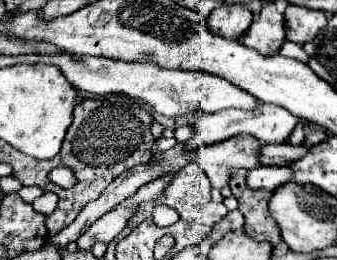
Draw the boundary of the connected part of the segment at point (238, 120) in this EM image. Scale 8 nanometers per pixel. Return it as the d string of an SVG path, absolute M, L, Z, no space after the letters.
M261 104L255 112L243 112L243 110L225 110L215 114L197 114L195 122L195 136L185 142L185 148L203 148L203 144L219 144L219 140L227 140L237 134L253 134L263 144L283 144L287 142L291 130L297 126L299 118L291 116L285 108L279 108L275 104Z

